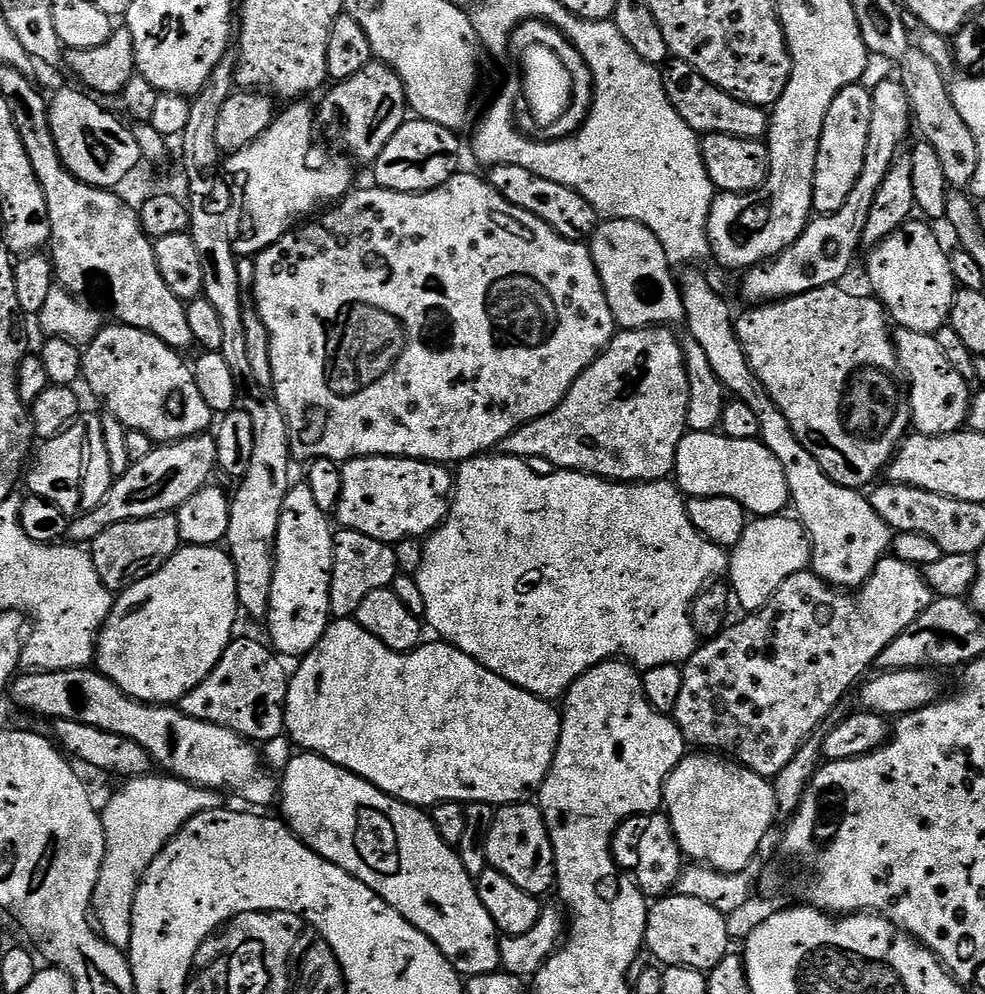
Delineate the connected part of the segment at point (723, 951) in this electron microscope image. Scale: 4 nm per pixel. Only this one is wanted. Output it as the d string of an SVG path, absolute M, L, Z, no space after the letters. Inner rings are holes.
M669 894L659 897L649 907L644 943L647 951L652 951L653 958L661 960L661 962L656 961L661 965L690 966L694 970L707 974L714 966L718 966L718 962L722 962L724 956L729 955L728 922L730 922L729 917L715 909L714 906L710 906L709 902L702 902L699 898Z

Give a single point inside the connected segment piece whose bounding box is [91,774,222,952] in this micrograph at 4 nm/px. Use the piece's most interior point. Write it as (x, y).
(147, 814)

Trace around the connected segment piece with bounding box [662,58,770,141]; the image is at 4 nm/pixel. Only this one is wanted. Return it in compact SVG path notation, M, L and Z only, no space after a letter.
M672 58L663 65L662 75L666 86L666 98L670 98L674 110L678 110L678 114L684 119L684 124L690 126L697 134L717 132L730 134L734 138L759 141L767 137L770 116L765 109L726 94L718 86L702 78L702 74L694 70L694 66Z

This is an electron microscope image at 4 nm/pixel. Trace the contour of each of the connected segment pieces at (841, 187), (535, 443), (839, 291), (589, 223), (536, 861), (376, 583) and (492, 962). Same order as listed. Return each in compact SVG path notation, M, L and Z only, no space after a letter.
M859 83L846 86L846 90L830 102L830 110L826 110L826 122L822 126L814 174L812 207L817 213L836 212L842 202L846 202L850 190L854 190L854 182L858 182L858 174L862 174L862 162L866 158L866 138L870 138L871 121L872 93Z
M664 326L654 328L629 328L617 331L607 348L588 369L576 379L574 386L562 398L562 402L550 414L546 414L537 420L531 420L524 424L514 434L498 445L499 451L505 456L517 456L519 460L536 462L536 459L549 460L551 467L556 470L571 470L574 472L586 472L590 476L601 476L603 480L615 480L617 482L647 482L650 480L668 480L676 471L676 455L678 454L678 442L682 442L685 431L688 428L688 367L684 364L684 349L681 341L676 341L675 331Z
M831 284L785 300L765 302L755 309L754 367L762 386L766 386L778 410L786 414L802 446L818 458L825 474L835 484L857 490L867 489L881 479L879 476L913 427L912 401L900 371L889 317L884 305L868 296L855 296L844 286Z
M491 165L487 169L486 179L488 185L506 202L534 214L534 218L542 218L546 226L550 226L562 238L567 240L587 241L595 236L598 227L598 213L582 194L570 190L570 186L562 186L558 182L550 182L546 178L538 178L538 174L530 174L530 170L522 170L522 166Z
M532 802L506 804L496 808L490 838L486 838L488 863L510 882L515 882L526 894L540 898L543 892L552 892L556 882L556 859L550 842L544 814Z
M349 528L337 531L334 542L334 566L330 582L330 606L335 619L355 617L358 606L374 590L391 588L396 581L396 550L391 544L383 544L378 538L358 534Z
M307 750L293 755L278 784L279 815L304 845L314 850L326 862L346 870L358 882L370 886L374 894L398 910L410 926L422 930L434 946L453 964L461 977L490 974L501 967L499 946L501 937L496 931L478 890L474 877L462 866L459 851L438 834L431 815L414 804L403 804L375 788L368 780L339 768L324 756Z

